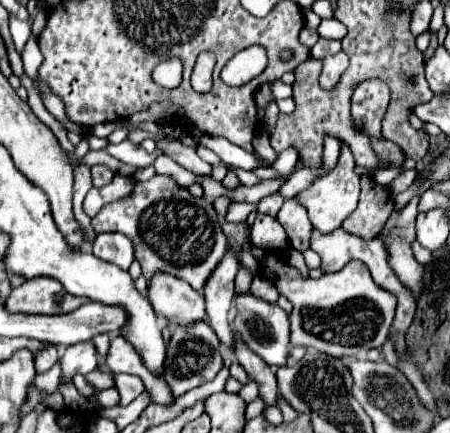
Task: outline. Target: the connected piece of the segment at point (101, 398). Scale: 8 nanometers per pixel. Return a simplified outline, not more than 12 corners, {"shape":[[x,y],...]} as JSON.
{"shape":[[116,388],[100,390],[96,400],[102,408],[114,408],[120,404]]}

